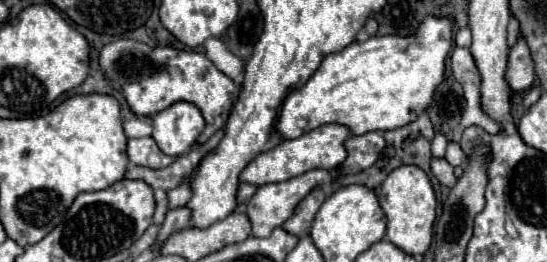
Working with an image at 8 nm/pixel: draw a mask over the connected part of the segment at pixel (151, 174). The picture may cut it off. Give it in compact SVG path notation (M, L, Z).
M220 129L218 133L214 133L200 149L186 153L184 157L178 157L172 165L162 167L162 169L150 169L150 167L138 167L138 165L130 165L126 171L126 179L140 179L144 183L148 183L152 189L164 189L170 191L174 187L180 185L180 181L192 171L192 167L196 163L200 163L200 159L206 155L206 151L214 149L220 139L224 137L224 129Z

